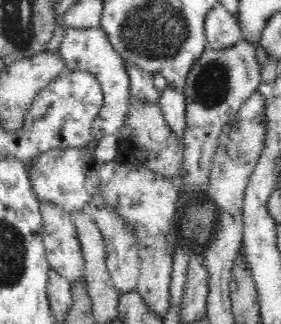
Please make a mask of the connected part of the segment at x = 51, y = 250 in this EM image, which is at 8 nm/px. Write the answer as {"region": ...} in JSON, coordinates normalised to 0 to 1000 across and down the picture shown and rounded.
{"region":[[[142,620],[142,651],[157,762],[178,827],[249,873],[302,864],[299,790],[249,657],[167,620]]]}

